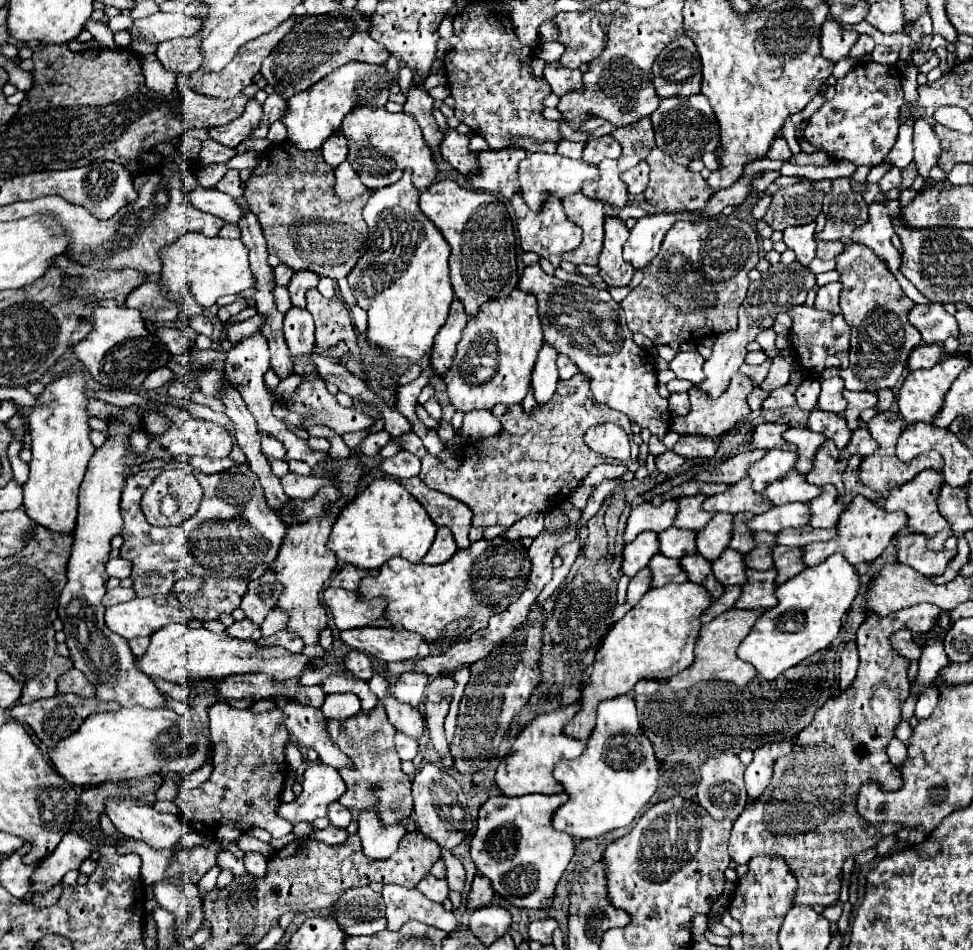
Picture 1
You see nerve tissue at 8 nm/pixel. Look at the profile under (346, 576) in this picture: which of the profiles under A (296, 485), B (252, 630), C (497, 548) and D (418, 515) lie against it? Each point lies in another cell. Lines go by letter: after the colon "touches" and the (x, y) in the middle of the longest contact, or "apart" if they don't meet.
A: apart
B: apart
C: touches (361, 580)
D: touches (358, 566)

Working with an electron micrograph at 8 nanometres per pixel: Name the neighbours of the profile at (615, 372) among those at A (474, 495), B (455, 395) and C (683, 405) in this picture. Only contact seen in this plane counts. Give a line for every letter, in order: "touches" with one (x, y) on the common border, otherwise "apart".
A: touches (589, 383)
B: touches (537, 309)
C: touches (668, 408)

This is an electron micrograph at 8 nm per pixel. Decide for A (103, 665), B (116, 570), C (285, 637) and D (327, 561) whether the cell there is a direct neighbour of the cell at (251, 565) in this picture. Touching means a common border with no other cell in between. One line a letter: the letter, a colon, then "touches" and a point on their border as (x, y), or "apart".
A: touches (120, 501)
B: touches (130, 562)
C: apart
D: touches (279, 548)

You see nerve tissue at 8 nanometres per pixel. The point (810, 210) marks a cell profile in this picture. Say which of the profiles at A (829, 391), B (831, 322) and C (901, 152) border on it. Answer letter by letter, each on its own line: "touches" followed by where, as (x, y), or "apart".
A: apart
B: apart
C: apart

